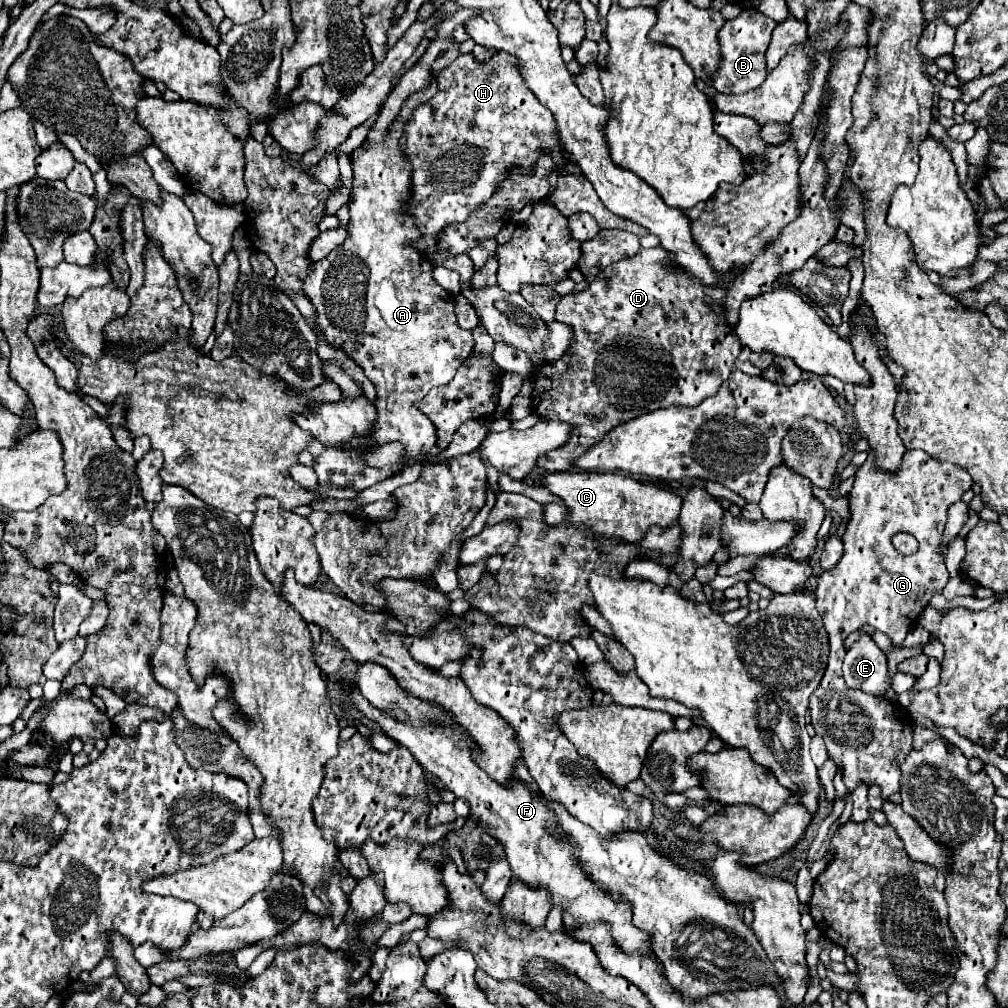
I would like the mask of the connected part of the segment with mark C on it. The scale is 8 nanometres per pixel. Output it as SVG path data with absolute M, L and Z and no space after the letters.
M555 472L543 476L543 486L559 496L565 508L555 504L545 506L547 524L585 524L587 528L603 536L619 536L627 542L637 542L645 538L651 526L669 528L677 522L683 500L667 488L655 484L643 484L633 478L623 478L611 472Z

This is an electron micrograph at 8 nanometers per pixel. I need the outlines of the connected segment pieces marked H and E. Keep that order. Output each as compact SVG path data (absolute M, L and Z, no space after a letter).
M501 52L493 54L491 60L479 62L475 56L461 54L455 62L437 74L437 96L421 104L413 112L413 120L405 128L405 152L413 166L413 208L417 228L421 234L435 234L447 224L467 220L469 212L483 204L501 182L509 178L509 172L517 166L533 168L543 154L549 154L555 166L569 164L569 156L561 150L557 140L557 122L553 114L525 88L521 72L517 72L517 60Z
M861 636L845 654L843 678L849 688L869 694L883 694L889 686L887 656L871 636Z

